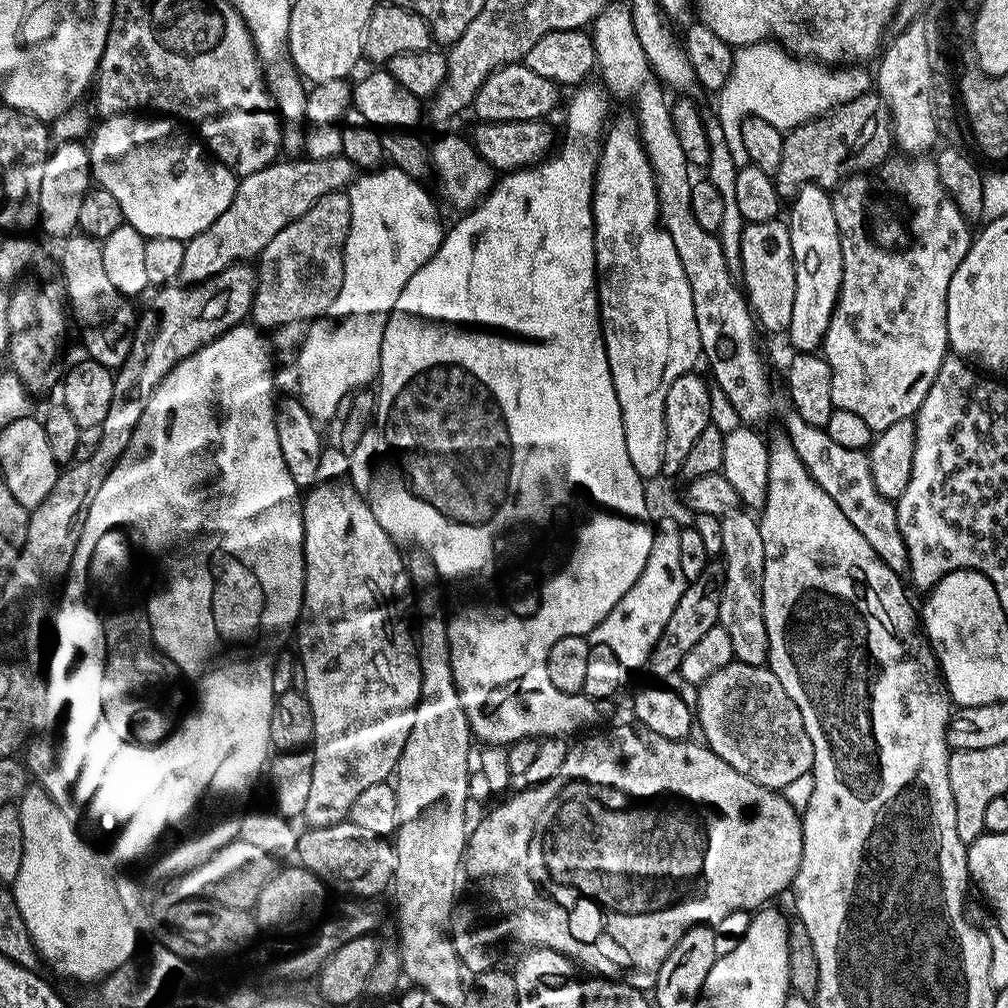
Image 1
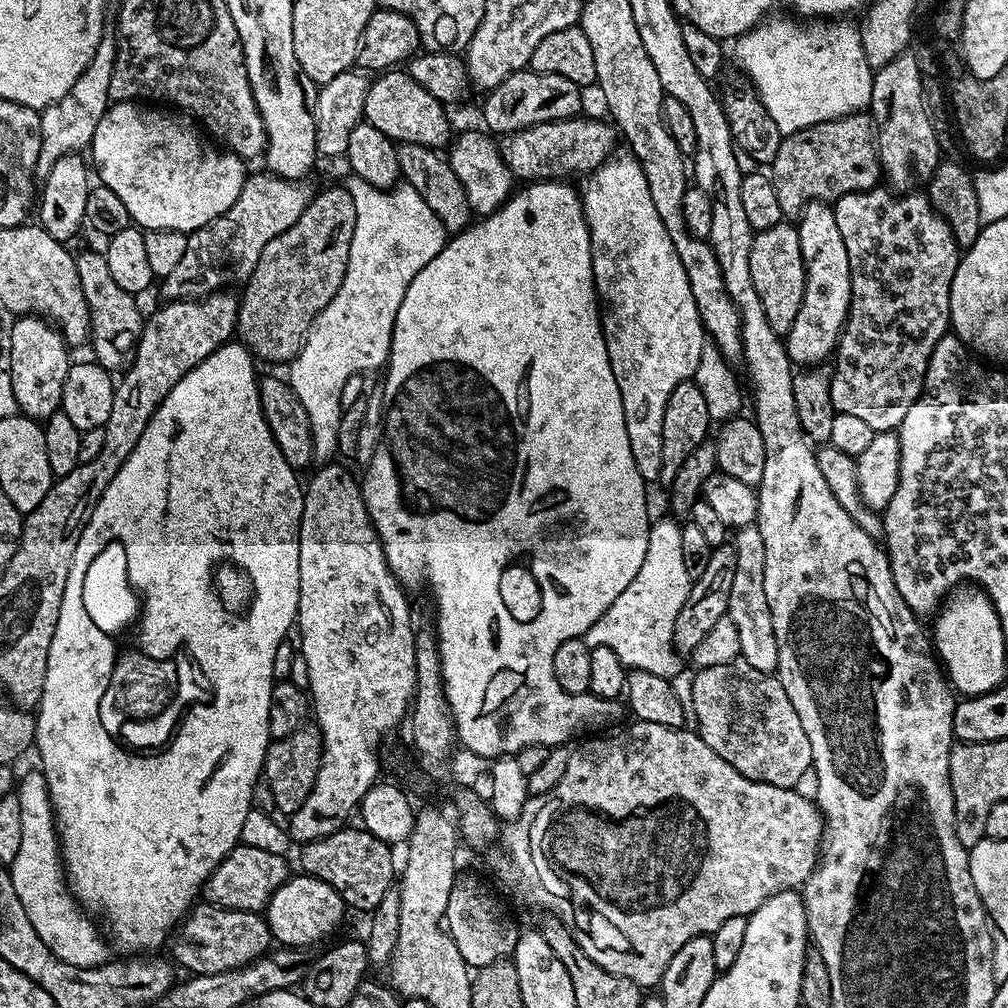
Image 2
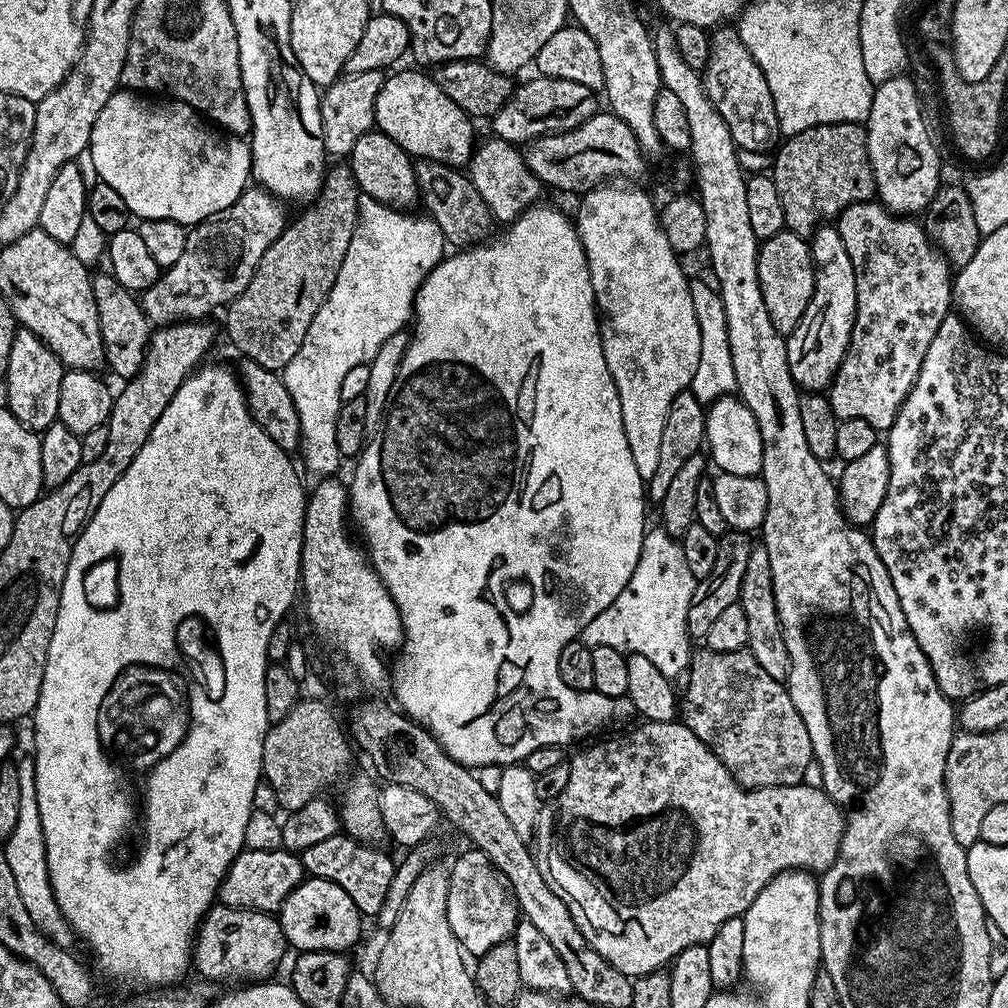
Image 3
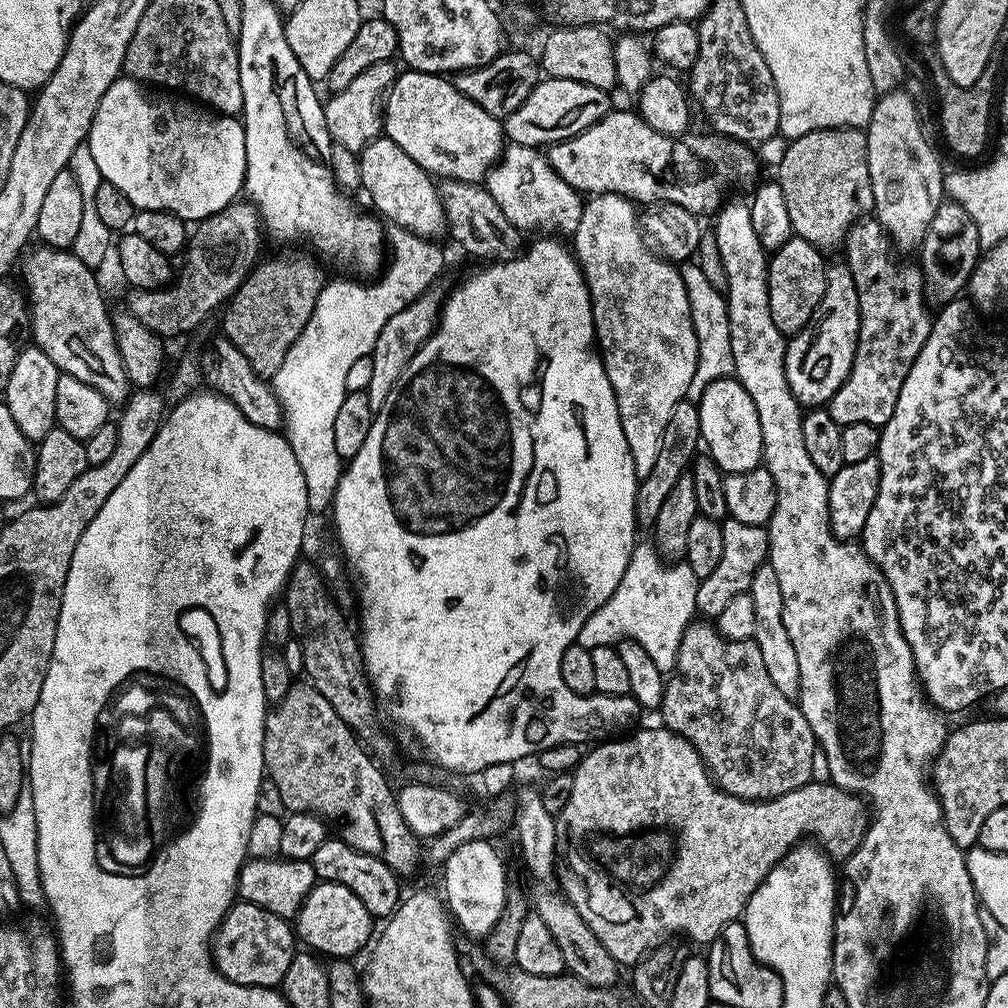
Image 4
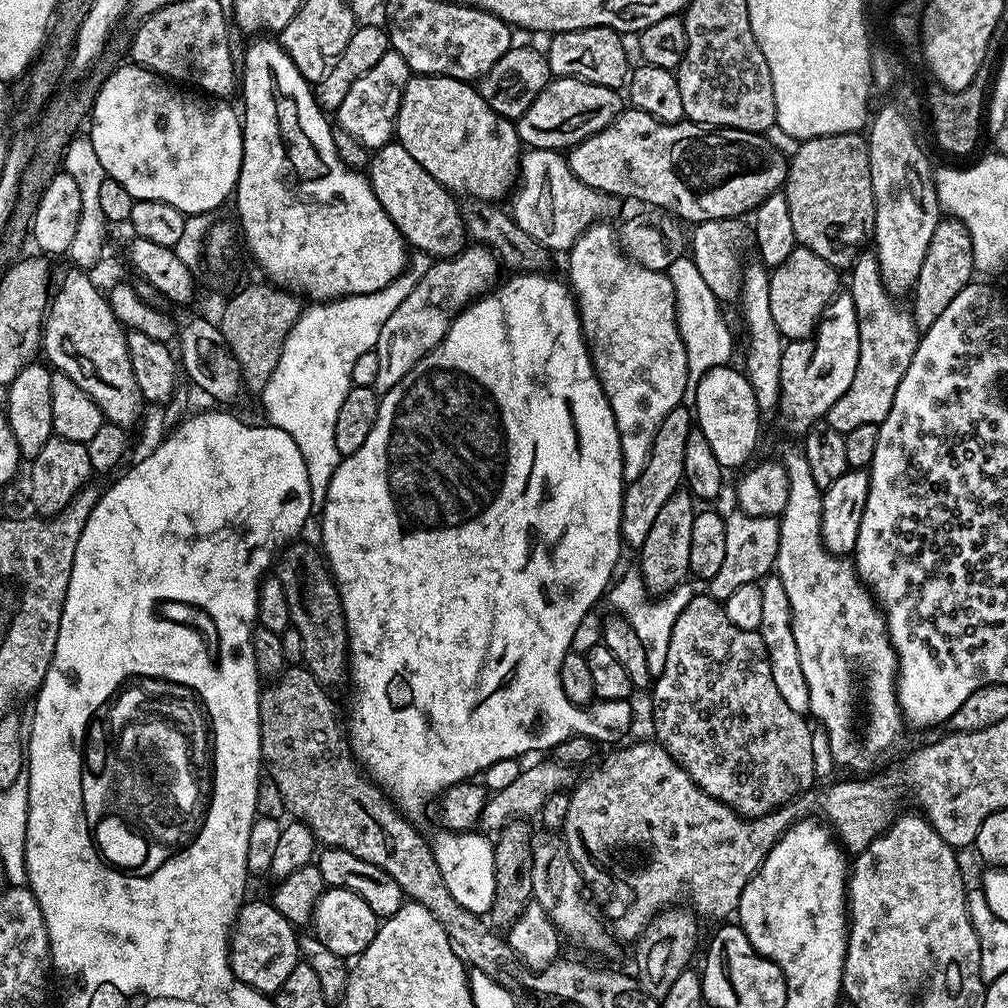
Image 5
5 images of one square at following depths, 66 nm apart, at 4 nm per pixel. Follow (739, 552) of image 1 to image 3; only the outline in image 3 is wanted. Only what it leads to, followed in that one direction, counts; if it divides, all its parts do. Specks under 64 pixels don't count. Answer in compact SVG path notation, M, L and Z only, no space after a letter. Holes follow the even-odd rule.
M753 543L750 558L746 561L746 574L742 577L742 588L738 601L742 610L746 610L746 630L748 631L747 651L758 658L758 666L770 674L770 678L784 682L788 678L790 658L786 650L786 642L782 638L780 619L774 598L774 576L770 574L770 554L763 543Z

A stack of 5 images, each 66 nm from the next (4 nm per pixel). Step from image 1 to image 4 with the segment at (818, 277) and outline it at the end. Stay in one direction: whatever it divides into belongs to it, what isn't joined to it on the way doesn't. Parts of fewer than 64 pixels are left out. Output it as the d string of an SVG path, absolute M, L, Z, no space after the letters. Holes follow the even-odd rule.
M844 262L829 263L827 270L826 291L822 294L822 302L818 302L816 307L816 316L819 319L791 337L784 349L786 382L790 382L790 390L796 401L808 410L827 405L842 386L842 382L846 382L858 342L860 311L854 278Z

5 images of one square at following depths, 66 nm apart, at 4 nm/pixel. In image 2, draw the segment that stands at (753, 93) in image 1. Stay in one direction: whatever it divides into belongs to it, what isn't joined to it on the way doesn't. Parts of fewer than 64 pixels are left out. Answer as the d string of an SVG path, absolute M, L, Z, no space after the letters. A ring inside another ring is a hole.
M772 14L735 41L736 60L745 72L741 73L760 93L762 106L766 106L766 114L774 118L781 137L818 122L830 122L863 112L871 105L874 69L866 60L859 27L850 21L848 18L816 18L805 22L788 14Z

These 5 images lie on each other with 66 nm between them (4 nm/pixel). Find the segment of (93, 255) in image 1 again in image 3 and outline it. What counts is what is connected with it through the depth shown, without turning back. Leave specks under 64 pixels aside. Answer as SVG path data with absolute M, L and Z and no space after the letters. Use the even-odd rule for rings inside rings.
M110 272L96 274L92 279L92 284L103 340L104 363L107 371L112 371L114 375L121 376L121 381L127 382L138 374L144 361L152 333L151 321L145 318L139 299L121 286Z

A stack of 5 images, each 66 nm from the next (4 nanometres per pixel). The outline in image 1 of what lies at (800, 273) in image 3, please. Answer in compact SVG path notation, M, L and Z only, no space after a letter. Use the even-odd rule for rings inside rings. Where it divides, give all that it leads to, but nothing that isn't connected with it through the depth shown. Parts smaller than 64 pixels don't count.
M783 219L757 224L745 223L742 230L742 287L748 297L748 306L756 317L756 323L768 332L787 333L790 326L790 313L794 311L794 282L796 281L796 259L790 250L790 230Z

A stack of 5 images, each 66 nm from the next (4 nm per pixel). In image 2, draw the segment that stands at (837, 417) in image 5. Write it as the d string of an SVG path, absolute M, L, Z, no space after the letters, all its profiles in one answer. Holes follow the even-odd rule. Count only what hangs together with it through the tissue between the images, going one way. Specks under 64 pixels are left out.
M877 186L865 192L851 192L835 201L834 211L850 258L852 297L848 321L834 353L830 398L837 412L863 418L876 432L891 432L899 429L902 418L920 396L934 346L949 331L950 286L962 249L950 226L920 190L897 194Z

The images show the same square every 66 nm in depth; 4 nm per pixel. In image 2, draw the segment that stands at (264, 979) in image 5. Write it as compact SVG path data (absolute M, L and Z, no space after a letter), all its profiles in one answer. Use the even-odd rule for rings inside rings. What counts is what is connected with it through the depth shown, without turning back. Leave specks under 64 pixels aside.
M200 902L179 925L170 944L170 956L181 969L189 968L189 973L209 976L246 966L258 957L268 955L273 944L272 931L261 913L215 908L213 904Z

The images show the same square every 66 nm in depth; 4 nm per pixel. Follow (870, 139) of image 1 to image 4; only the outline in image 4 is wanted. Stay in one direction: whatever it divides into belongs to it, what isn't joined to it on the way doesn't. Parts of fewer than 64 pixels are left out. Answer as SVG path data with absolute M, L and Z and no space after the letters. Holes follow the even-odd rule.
M859 128L814 130L783 149L778 179L795 235L821 250L843 245L852 225L861 219L860 199L872 195L867 150L867 135Z

